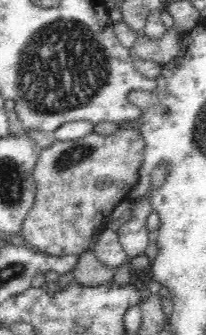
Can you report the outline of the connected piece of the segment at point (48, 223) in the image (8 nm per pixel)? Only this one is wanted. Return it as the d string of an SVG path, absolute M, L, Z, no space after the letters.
M136 123L126 124L124 127L116 127L110 133L102 133L92 129L88 134L78 138L77 140L68 141L54 141L47 148L43 148L40 153L39 160L37 161L34 170L34 180L37 182L37 192L35 196L34 206L25 220L24 228L22 228L22 234L19 235L19 241L26 247L46 253L50 255L63 255L75 252L80 252L85 246L93 244L91 236L95 232L96 227L101 224L102 220L108 220L113 208L116 207L120 202L128 199L130 191L138 182L140 178L140 170L143 166L145 156L145 140L142 131L138 129Z

